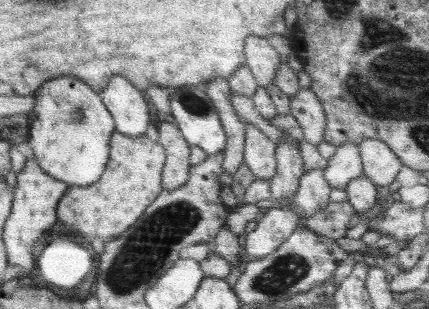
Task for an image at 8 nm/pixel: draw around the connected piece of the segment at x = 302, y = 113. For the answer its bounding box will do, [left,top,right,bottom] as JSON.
[289,88,327,144]

